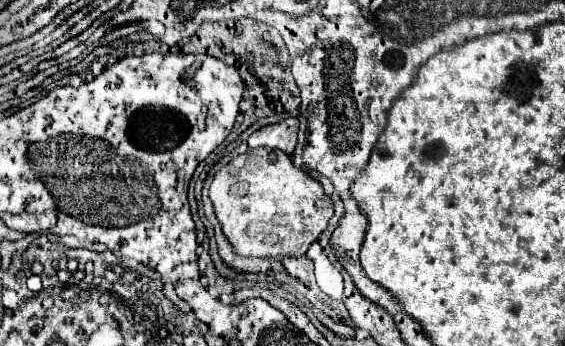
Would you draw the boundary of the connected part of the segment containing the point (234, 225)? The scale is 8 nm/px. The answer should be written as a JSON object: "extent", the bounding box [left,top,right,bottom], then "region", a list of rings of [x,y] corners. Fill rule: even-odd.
{"extent":[209,147,333,257],"region":[[[267,147],[239,155],[217,171],[209,195],[223,233],[239,255],[299,257],[317,241],[333,215],[333,203],[325,197],[321,183],[295,167],[287,153]]]}

